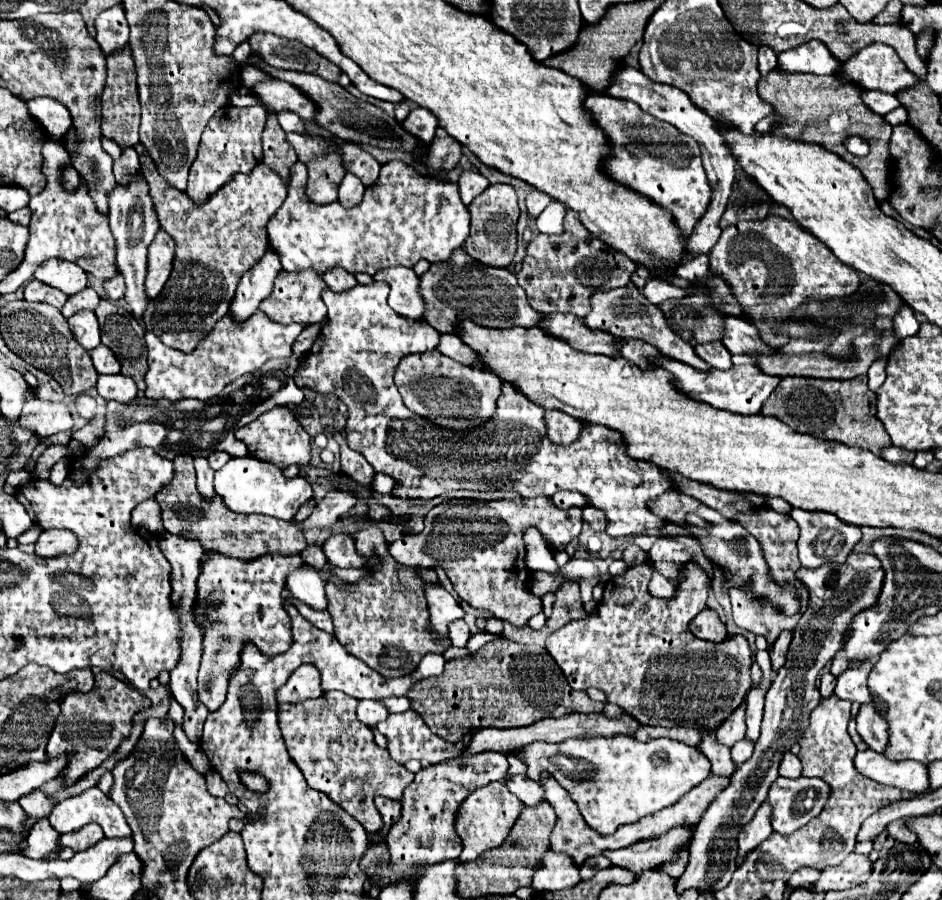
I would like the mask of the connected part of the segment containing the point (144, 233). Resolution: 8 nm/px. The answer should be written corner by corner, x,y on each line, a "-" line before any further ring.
140,178
140,180
136,180
136,184
132,184
132,188
116,186
112,196
108,196
108,202
112,208
112,212
108,216
110,230
116,240
116,268
124,276
124,282
126,282
124,300
130,304
134,316
142,318
146,306
150,304
150,300
144,296
146,250
148,250
154,234
158,232
156,212
152,212
152,198
148,196
148,184
144,184
144,178

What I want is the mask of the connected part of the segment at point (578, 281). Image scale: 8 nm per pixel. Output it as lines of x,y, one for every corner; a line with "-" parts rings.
570,208
566,210
564,228
566,230
560,236
538,234
528,244
522,270
516,274
516,278
536,312
562,312
584,318
590,308
588,296
592,296
592,292
626,286
630,282
630,274
634,274
638,266
636,262
628,260
628,256
616,252
606,242
590,234

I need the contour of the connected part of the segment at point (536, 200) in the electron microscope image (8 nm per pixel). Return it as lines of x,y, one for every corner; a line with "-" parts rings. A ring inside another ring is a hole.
532,190
528,196
526,196
526,212
528,212
528,218
534,220
540,216
540,212
546,208
546,204
550,204
550,196
548,194
542,194
538,190

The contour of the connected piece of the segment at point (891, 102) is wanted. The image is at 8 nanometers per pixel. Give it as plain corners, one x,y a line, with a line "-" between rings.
862,90
862,102
868,104
868,108
874,114
882,114
882,116
898,106
896,96
886,92
876,92
876,90

